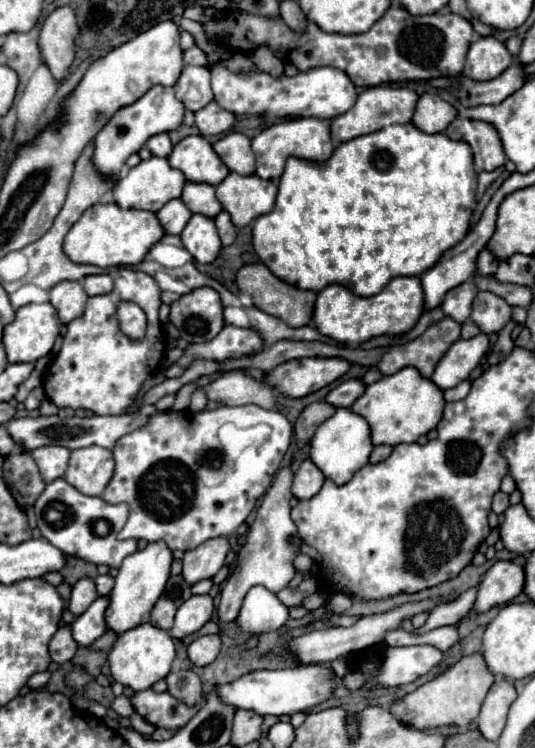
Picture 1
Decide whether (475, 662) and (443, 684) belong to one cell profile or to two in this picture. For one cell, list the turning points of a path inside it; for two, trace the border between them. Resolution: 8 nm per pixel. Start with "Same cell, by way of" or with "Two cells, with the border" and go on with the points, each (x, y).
Same cell, by way of (453, 677)

